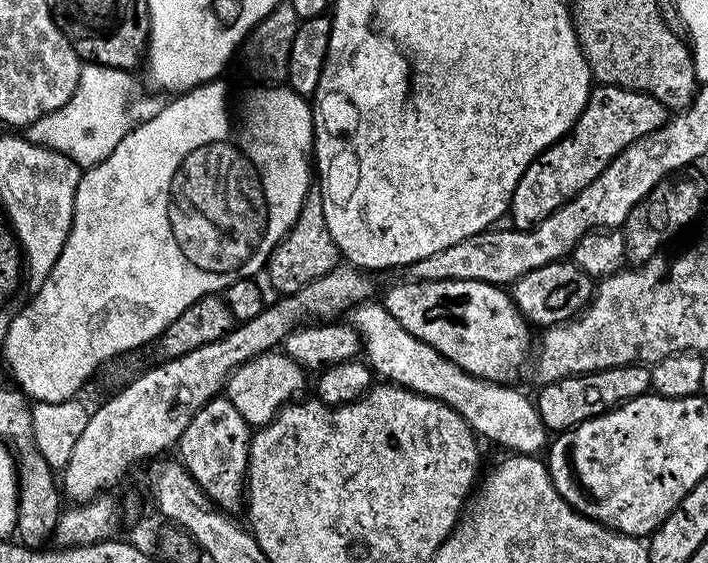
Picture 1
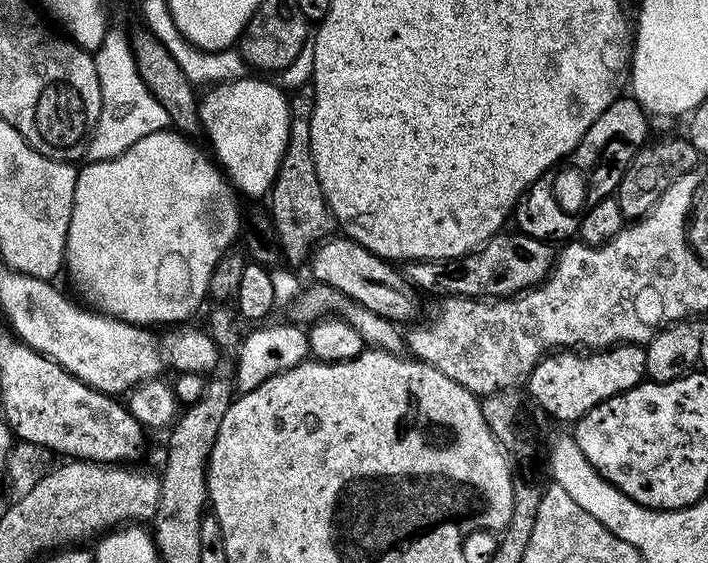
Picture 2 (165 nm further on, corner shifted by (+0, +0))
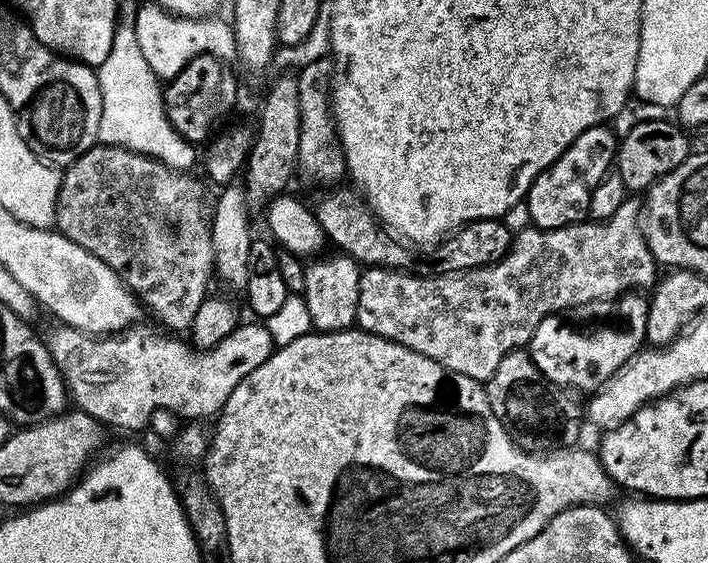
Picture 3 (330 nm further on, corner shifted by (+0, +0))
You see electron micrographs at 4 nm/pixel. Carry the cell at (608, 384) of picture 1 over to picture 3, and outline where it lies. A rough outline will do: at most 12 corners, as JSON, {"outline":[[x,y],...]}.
{"outline":[[647,295],[542,318],[526,351],[595,393],[645,347]]}

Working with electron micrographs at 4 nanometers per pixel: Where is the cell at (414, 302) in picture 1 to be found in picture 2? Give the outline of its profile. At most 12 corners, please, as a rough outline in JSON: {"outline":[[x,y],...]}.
{"outline":[[343,234],[312,249],[311,279],[393,322],[421,297],[389,261]]}

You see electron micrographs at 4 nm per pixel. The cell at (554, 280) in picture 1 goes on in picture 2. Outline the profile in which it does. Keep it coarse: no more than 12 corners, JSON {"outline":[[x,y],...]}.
{"outline":[[497,234],[457,260],[402,275],[435,298],[514,296],[551,272],[532,236]]}

